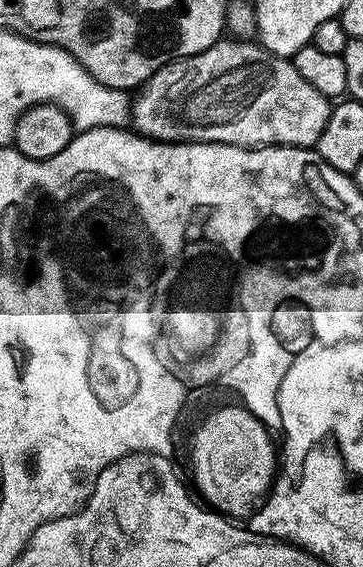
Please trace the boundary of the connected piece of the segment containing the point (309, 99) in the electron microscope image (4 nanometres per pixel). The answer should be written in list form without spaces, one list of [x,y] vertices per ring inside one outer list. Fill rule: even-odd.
[[[250,39],[226,40],[219,40],[203,53],[175,59],[166,68],[157,69],[141,86],[139,97],[133,98],[133,128],[154,141],[211,141],[247,147],[317,146],[332,116],[331,98],[320,95],[312,83],[307,83],[296,71],[293,60],[272,55]]]

